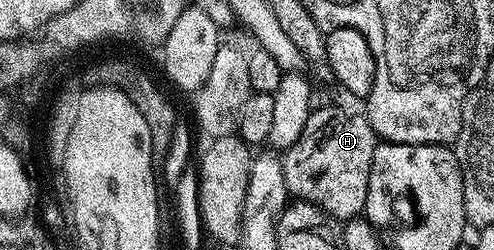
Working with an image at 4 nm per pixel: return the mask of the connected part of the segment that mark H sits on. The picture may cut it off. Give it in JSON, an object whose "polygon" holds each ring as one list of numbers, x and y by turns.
{"polygon":[[319,107,310,110,299,141,284,152,281,164,287,189,294,200,316,203,338,221,358,218,367,201,377,134,364,114,352,115,341,107]]}

